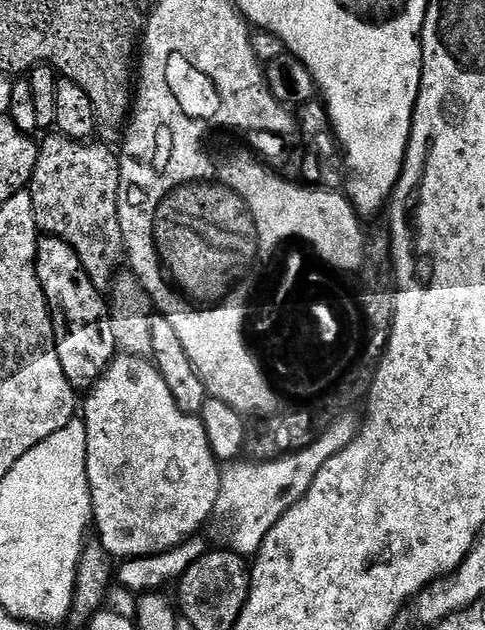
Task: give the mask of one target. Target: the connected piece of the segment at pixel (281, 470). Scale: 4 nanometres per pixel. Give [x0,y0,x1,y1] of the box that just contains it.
[216,410,361,557]

